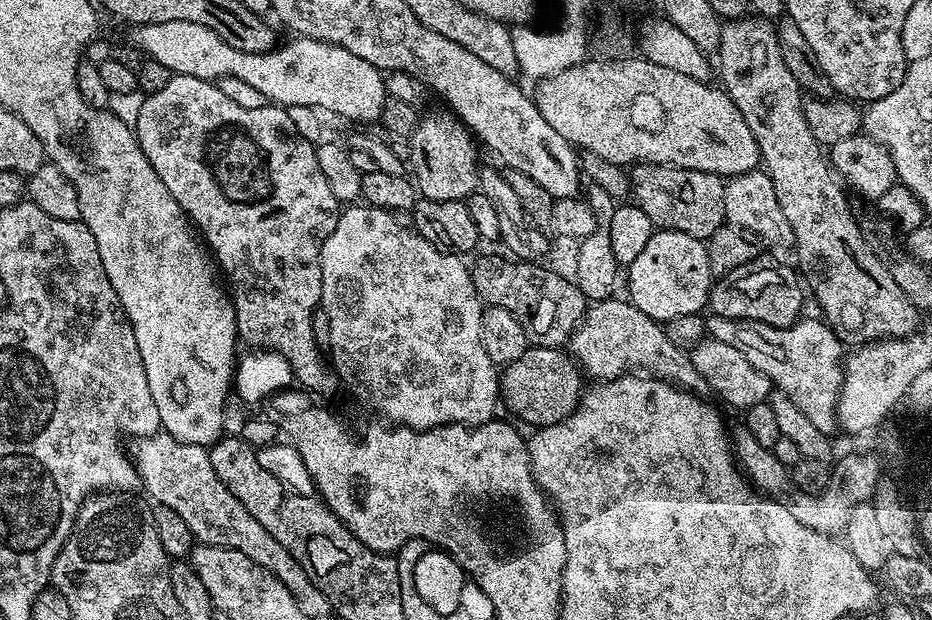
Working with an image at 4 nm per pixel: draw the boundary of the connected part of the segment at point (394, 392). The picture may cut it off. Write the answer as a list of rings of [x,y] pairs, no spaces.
[[[348,206],[341,211],[338,222],[334,226],[334,230],[330,234],[330,238],[326,238],[326,242],[322,246],[322,254],[320,255],[320,265],[322,266],[322,294],[320,295],[320,302],[322,310],[330,318],[330,342],[328,348],[330,349],[330,363],[338,377],[339,383],[344,384],[361,400],[364,404],[369,404],[376,412],[381,412],[385,416],[385,421],[391,422],[396,426],[403,426],[405,428],[415,428],[417,430],[423,430],[426,428],[440,428],[443,424],[467,424],[469,426],[475,426],[478,424],[487,424],[489,420],[493,419],[497,415],[496,404],[498,408],[498,401],[500,400],[500,377],[498,375],[497,365],[493,364],[490,354],[486,354],[486,349],[482,346],[482,314],[484,308],[482,307],[482,301],[480,295],[476,292],[476,287],[472,281],[472,273],[469,265],[463,264],[459,255],[451,252],[444,251],[443,248],[436,248],[430,242],[426,242],[426,238],[422,238],[419,232],[413,230],[411,227],[403,228],[399,224],[397,217],[393,213],[387,212],[384,208],[374,208],[371,206],[363,206],[364,208],[356,208],[360,206]]]

